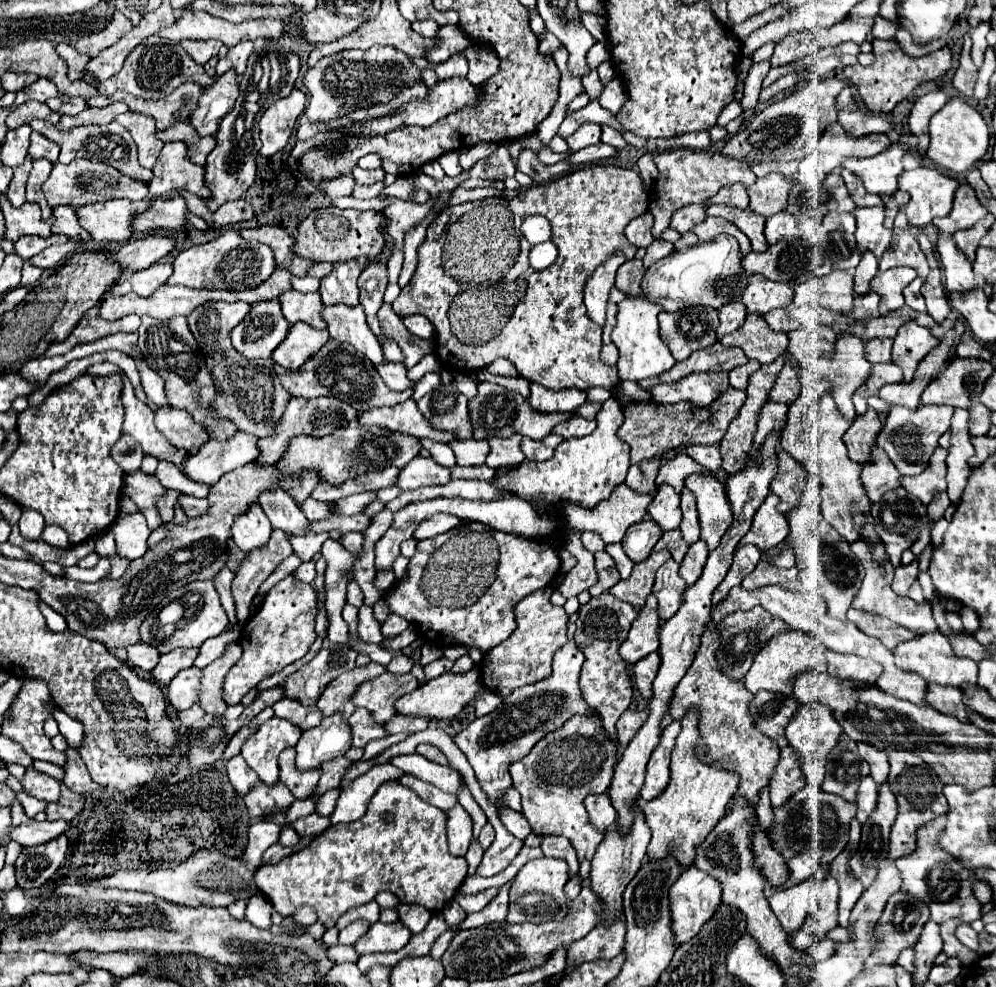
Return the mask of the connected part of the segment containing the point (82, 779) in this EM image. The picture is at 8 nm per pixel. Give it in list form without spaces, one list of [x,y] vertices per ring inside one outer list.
[[[67,746],[65,748],[65,756],[67,756],[67,762],[63,766],[65,774],[63,774],[63,784],[73,790],[73,792],[79,792],[79,794],[93,794],[93,792],[99,792],[101,786],[97,786],[91,778],[89,778],[89,772],[87,772],[87,766],[81,762],[81,756],[77,754],[75,748]]]

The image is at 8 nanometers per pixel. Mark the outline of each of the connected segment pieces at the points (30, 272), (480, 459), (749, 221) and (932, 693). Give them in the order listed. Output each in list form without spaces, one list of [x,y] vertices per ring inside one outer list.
[[[27,260],[25,266],[23,266],[23,280],[21,280],[21,284],[23,286],[31,286],[33,282],[39,280],[41,274],[43,274],[43,270],[41,268],[35,268],[35,266],[29,266],[29,260]]]
[[[453,440],[449,446],[455,452],[456,463],[459,466],[481,466],[489,454],[487,440]]]
[[[715,204],[715,206],[707,208],[707,216],[725,218],[731,224],[735,224],[737,228],[741,228],[743,234],[751,240],[751,246],[753,246],[755,252],[765,252],[769,248],[765,234],[763,234],[765,218],[761,218],[753,210],[749,210],[749,208],[739,210],[739,208],[731,208],[731,206],[725,206],[725,204]]]
[[[927,684],[927,704],[937,708],[941,714],[955,716],[961,722],[969,722],[967,708],[961,702],[961,690],[953,686],[939,686],[939,684]]]

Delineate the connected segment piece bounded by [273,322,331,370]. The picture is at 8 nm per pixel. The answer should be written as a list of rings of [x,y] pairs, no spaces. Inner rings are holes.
[[[297,322],[291,326],[289,338],[285,338],[285,342],[281,342],[281,346],[273,352],[273,360],[287,370],[299,370],[329,340],[327,330],[315,330],[309,324]]]

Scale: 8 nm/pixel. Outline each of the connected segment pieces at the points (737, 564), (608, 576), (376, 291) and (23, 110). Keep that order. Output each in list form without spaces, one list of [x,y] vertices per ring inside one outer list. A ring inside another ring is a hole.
[[[741,546],[737,548],[737,554],[733,558],[733,566],[729,570],[729,574],[725,576],[725,580],[721,582],[721,586],[713,592],[713,606],[717,606],[719,602],[723,602],[729,594],[731,588],[741,586],[743,578],[753,572],[753,568],[761,562],[761,552],[755,546]]]
[[[615,568],[603,570],[603,572],[599,572],[599,582],[597,582],[593,588],[589,588],[589,594],[591,594],[591,596],[601,596],[601,594],[607,592],[611,586],[615,586],[619,580],[621,580],[621,578],[619,578],[619,572],[617,572]]]
[[[371,262],[359,276],[359,290],[361,290],[361,306],[365,308],[367,322],[375,336],[383,336],[381,326],[377,322],[377,310],[383,304],[383,292],[387,286],[387,264]]]
[[[29,100],[25,104],[21,104],[17,110],[13,110],[7,118],[7,126],[9,130],[15,130],[17,126],[29,124],[33,118],[41,118],[41,120],[49,120],[51,124],[57,124],[61,118],[59,112],[51,110],[45,102],[37,102],[37,100]]]

